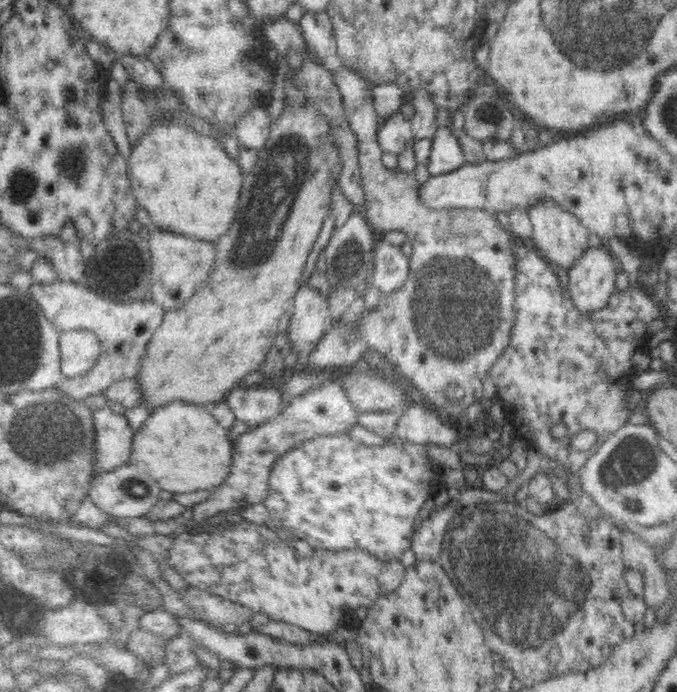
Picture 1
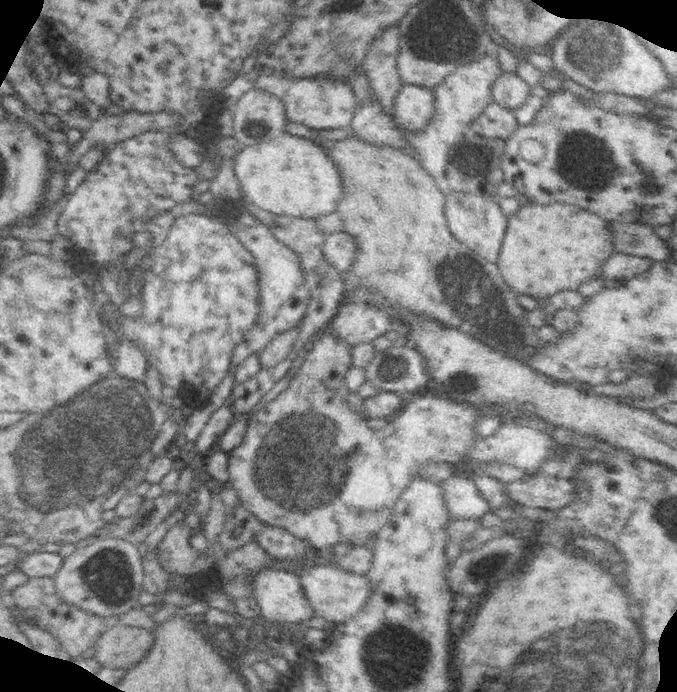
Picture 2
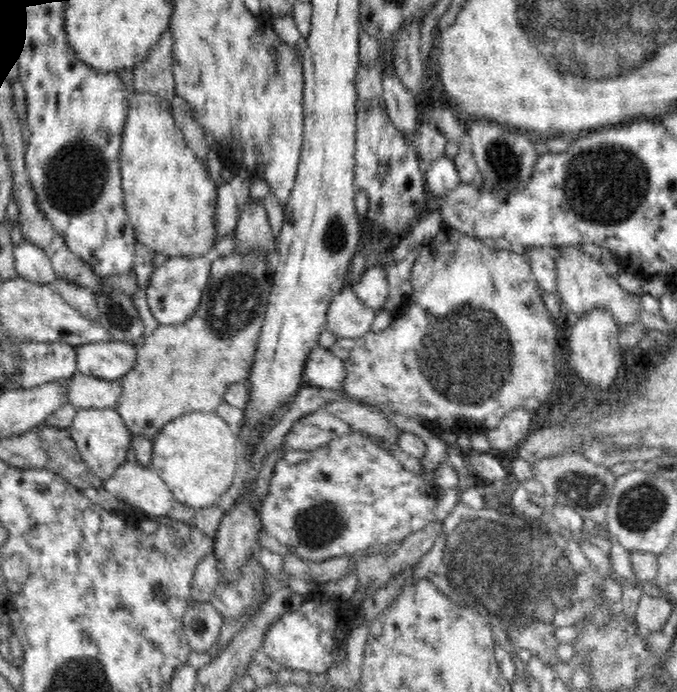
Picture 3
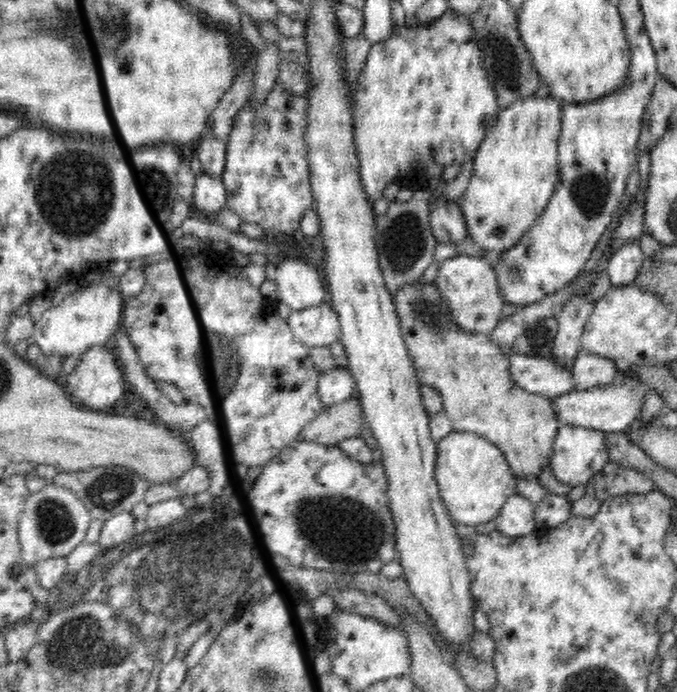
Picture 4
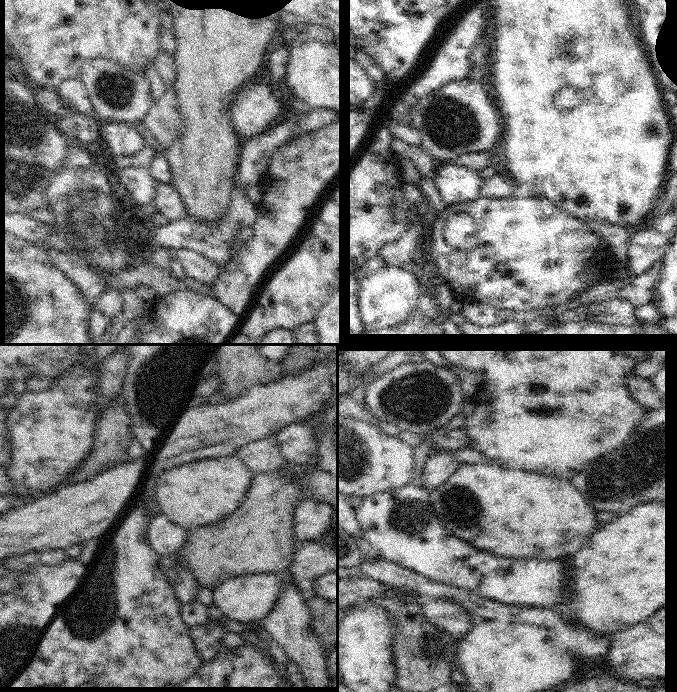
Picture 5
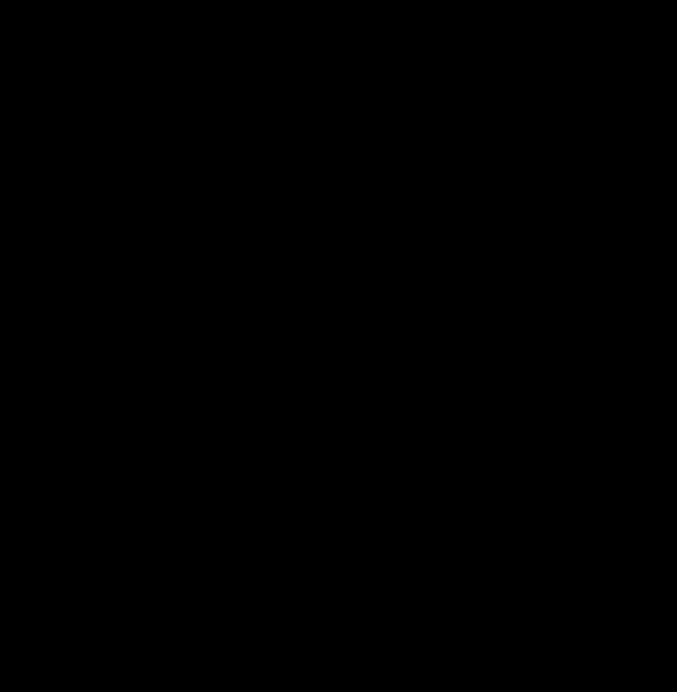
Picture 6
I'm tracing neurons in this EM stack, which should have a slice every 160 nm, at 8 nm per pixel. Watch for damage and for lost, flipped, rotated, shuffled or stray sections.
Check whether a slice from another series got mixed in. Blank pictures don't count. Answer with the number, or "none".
none

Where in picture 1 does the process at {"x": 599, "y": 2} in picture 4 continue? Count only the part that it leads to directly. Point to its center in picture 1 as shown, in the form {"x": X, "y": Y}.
{"x": 120, "y": 2}

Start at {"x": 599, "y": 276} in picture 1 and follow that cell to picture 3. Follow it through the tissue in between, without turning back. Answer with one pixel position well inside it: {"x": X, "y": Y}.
{"x": 595, "y": 355}

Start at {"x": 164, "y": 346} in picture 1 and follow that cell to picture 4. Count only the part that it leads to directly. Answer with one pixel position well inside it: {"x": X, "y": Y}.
{"x": 473, "y": 376}

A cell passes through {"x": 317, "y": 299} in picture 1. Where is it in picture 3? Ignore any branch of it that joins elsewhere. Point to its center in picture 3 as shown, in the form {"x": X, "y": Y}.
{"x": 325, "y": 372}

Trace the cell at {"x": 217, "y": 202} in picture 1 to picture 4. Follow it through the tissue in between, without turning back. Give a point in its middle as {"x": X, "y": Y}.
{"x": 515, "y": 168}

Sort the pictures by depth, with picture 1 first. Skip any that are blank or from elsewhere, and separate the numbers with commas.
1, 2, 3, 4, 5

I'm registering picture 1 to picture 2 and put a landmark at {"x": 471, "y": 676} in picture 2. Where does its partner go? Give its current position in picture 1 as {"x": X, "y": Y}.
{"x": 599, "y": 113}

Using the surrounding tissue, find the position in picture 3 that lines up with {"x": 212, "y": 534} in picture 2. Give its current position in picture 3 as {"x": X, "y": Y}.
{"x": 568, "y": 407}

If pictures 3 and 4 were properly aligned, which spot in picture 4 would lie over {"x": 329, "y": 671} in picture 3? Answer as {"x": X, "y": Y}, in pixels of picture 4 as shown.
{"x": 341, "y": 673}

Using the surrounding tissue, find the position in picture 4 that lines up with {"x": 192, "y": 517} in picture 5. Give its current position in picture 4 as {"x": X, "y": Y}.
{"x": 496, "y": 503}

